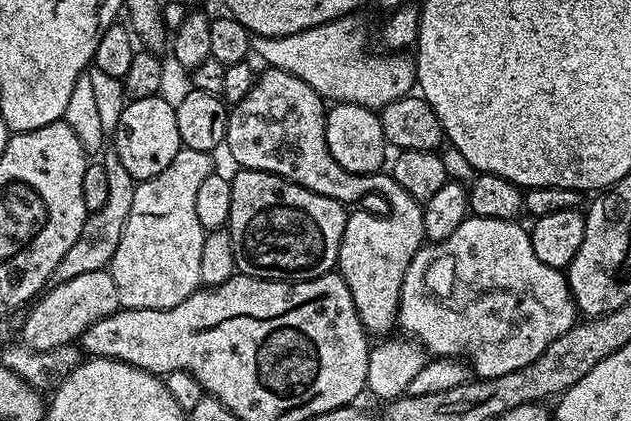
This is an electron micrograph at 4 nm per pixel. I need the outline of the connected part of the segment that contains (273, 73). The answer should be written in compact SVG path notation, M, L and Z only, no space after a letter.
M273 67L263 72L247 96L230 109L224 143L238 167L270 171L344 206L358 203L367 194L377 194L387 185L384 171L349 173L331 156L326 140L327 106L306 81Z

